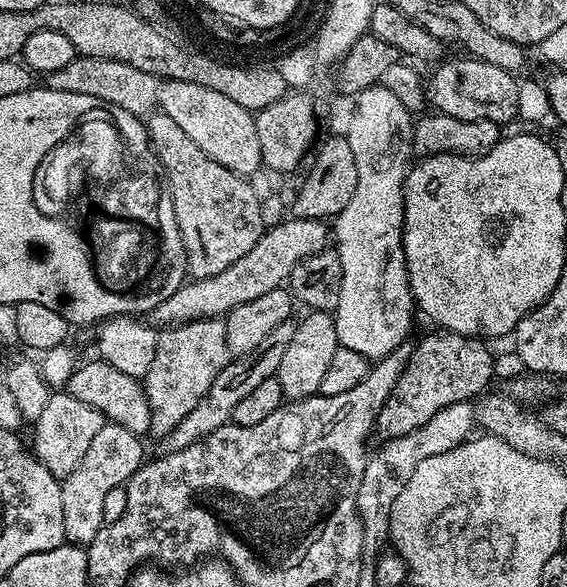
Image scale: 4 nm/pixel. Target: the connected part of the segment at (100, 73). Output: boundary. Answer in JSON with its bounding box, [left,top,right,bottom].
[43,54,159,118]

